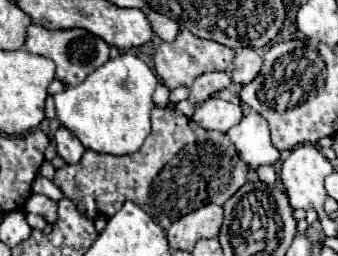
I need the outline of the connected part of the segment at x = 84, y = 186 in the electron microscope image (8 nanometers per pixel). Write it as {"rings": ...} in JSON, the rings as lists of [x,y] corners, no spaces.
{"rings":[[[172,104],[152,110],[152,132],[142,148],[126,156],[86,150],[82,160],[56,170],[54,184],[74,206],[94,220],[96,214],[112,218],[126,200],[140,206],[164,230],[178,218],[204,204],[222,206],[248,180],[248,166],[238,158],[230,138],[208,132],[194,120],[176,114]]]}

